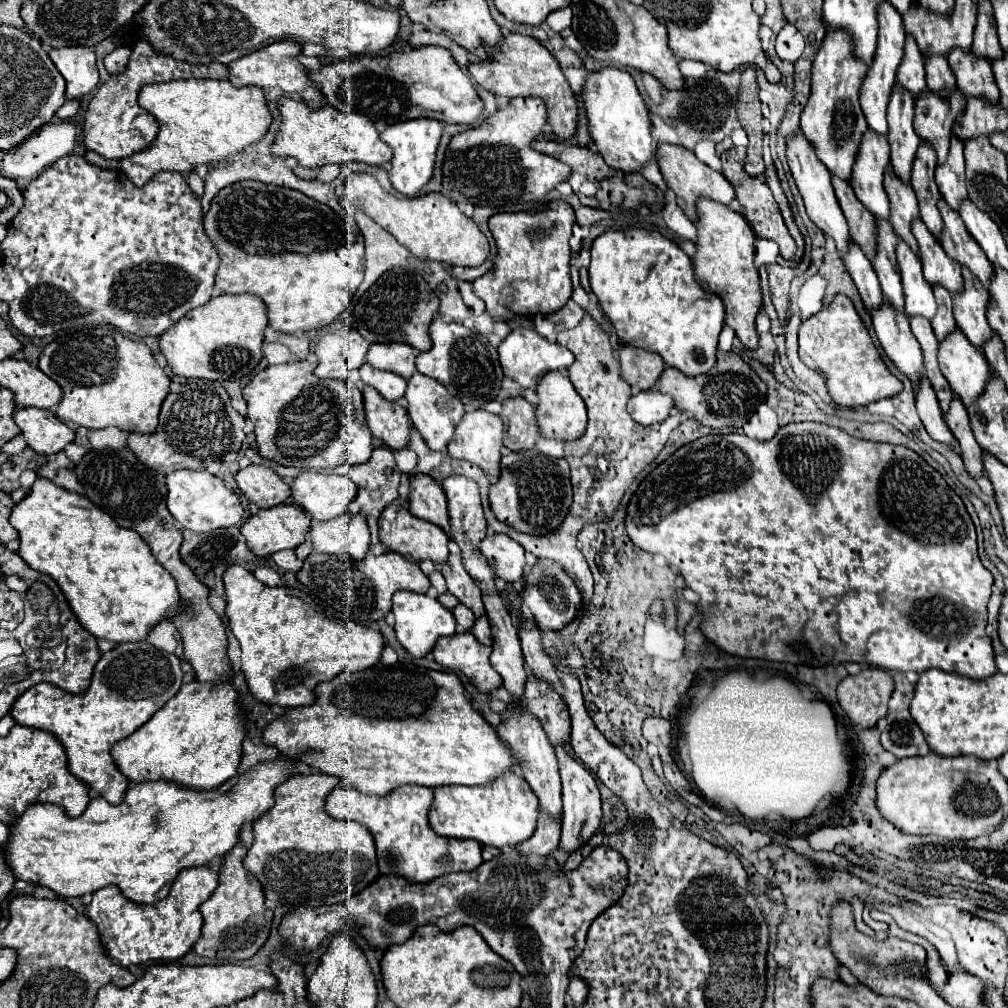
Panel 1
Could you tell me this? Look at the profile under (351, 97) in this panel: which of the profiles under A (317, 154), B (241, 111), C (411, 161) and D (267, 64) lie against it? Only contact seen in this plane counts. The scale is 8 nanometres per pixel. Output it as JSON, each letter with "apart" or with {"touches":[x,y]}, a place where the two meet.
{"A":{"touches":[367,118]},"B":"apart","C":{"touches":[413,119]},"D":{"touches":[315,85]}}

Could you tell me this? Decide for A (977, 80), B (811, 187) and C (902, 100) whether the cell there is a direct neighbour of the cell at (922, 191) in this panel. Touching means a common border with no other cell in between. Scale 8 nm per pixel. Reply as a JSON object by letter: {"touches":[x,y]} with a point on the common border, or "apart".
{"A":"apart","B":"apart","C":{"touches":[913,163]}}

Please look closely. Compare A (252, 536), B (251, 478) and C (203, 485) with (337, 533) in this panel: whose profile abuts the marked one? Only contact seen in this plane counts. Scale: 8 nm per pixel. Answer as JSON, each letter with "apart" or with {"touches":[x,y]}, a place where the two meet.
{"A":{"touches":[309,529]},"B":"apart","C":"apart"}

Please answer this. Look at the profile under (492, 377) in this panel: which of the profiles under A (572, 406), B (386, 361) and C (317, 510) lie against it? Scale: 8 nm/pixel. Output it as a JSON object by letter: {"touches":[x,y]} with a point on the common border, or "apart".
{"A":"apart","B":{"touches":[416,362]},"C":"apart"}

